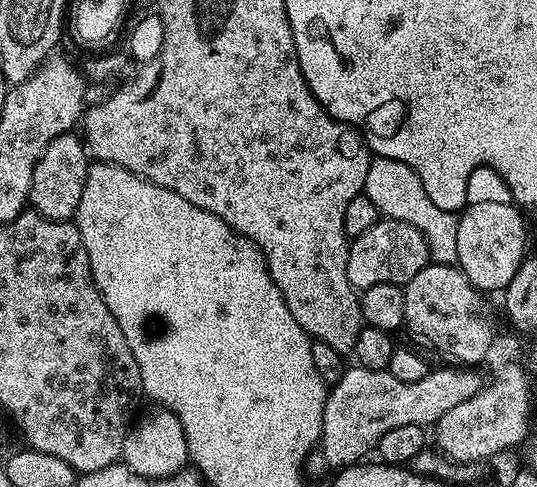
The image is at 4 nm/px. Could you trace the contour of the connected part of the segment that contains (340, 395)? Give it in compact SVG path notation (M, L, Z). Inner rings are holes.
M357 366L347 367L340 382L329 389L326 397L320 441L320 452L322 448L323 458L334 467L334 470L357 464L363 458L369 457L366 456L369 452L371 455L377 449L380 438L388 434L388 430L396 430L396 426L412 426L413 424L433 426L437 424L441 416L448 414L448 410L452 410L452 406L460 406L460 402L472 398L484 387L484 380L474 373L477 371L466 366L450 367L454 368L438 368L435 372L434 369L427 371L426 376L420 378L420 382L400 382L400 378L392 378L388 370L377 372Z

